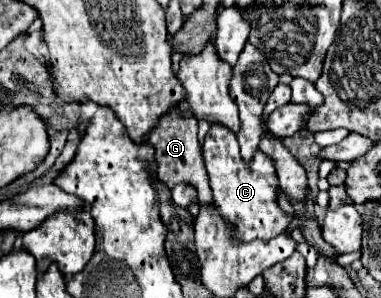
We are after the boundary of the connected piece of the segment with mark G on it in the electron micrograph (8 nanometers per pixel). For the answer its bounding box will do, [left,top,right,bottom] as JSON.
[149,107,213,205]

